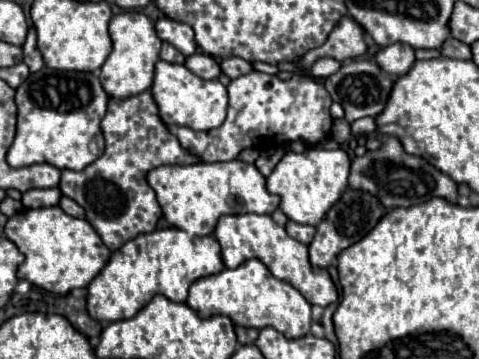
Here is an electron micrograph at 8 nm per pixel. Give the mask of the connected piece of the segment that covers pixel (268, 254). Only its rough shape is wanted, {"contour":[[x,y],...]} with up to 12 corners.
{"contour":[[222,215],[214,237],[228,269],[260,259],[310,305],[338,291],[308,247],[270,215]]}

